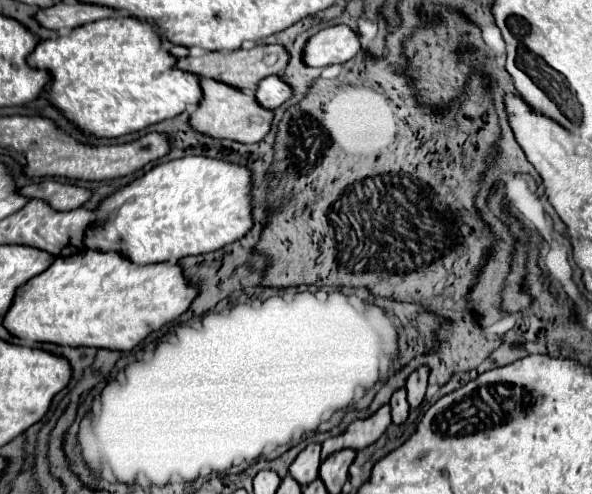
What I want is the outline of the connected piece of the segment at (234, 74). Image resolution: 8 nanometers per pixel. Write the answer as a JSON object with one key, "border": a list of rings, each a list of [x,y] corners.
{"border":[[[254,45],[252,49],[236,49],[236,51],[206,51],[202,55],[194,55],[194,57],[184,57],[180,59],[180,67],[184,67],[186,71],[194,71],[200,77],[212,77],[236,87],[248,87],[256,89],[258,83],[274,73],[280,73],[290,61],[290,53],[284,45]]]}

